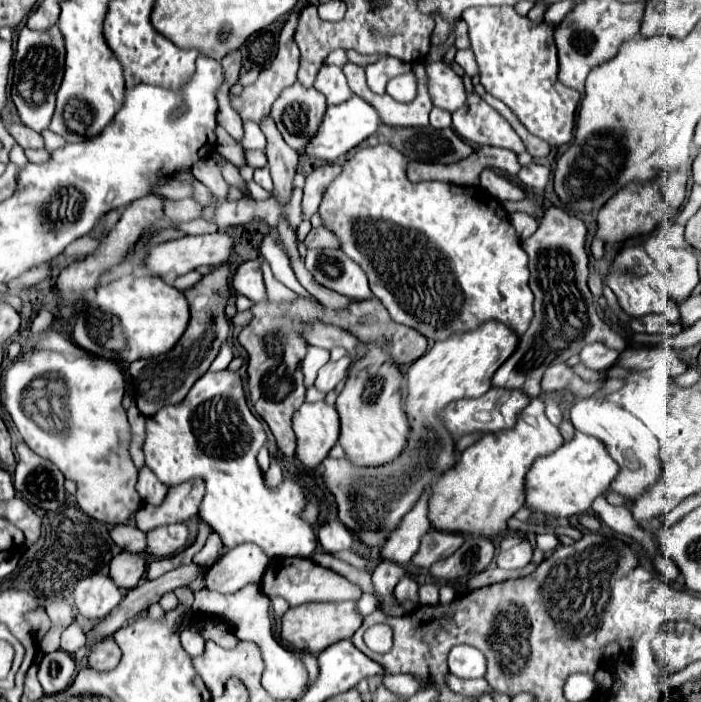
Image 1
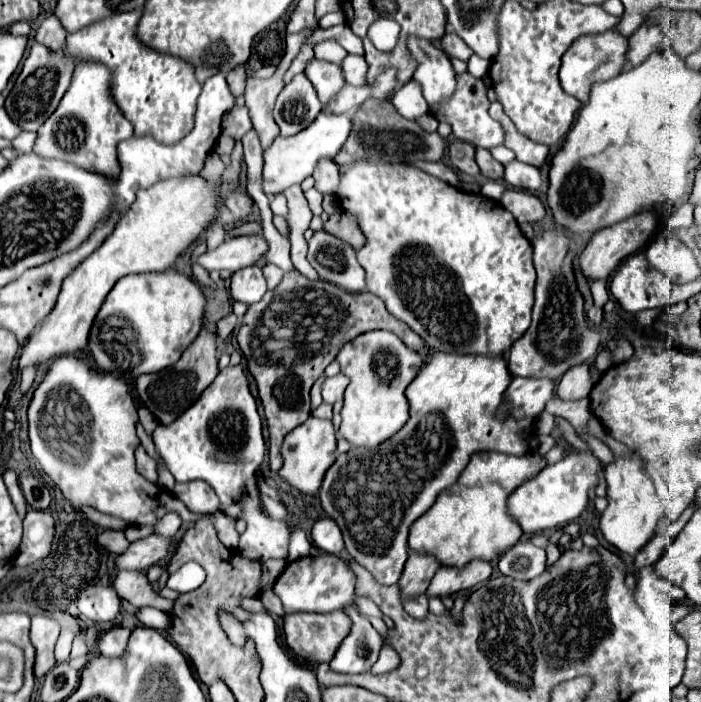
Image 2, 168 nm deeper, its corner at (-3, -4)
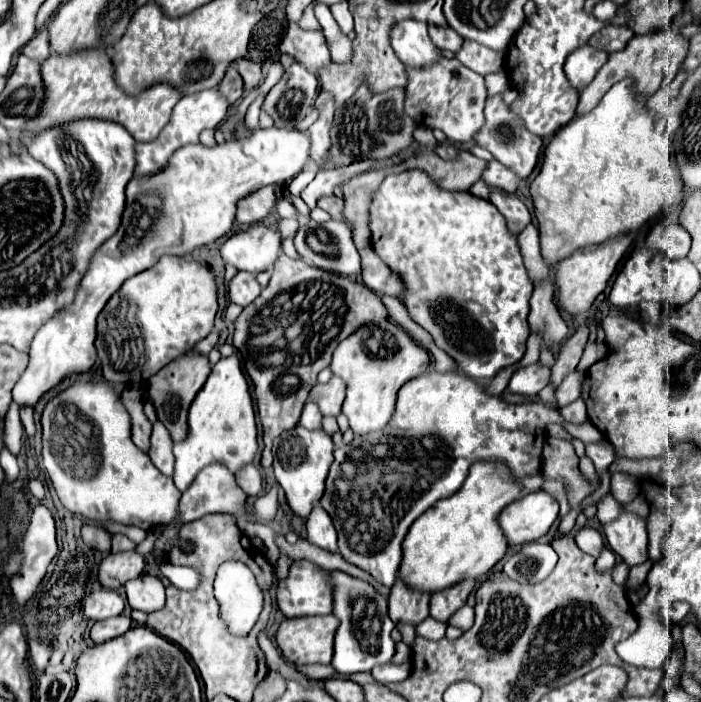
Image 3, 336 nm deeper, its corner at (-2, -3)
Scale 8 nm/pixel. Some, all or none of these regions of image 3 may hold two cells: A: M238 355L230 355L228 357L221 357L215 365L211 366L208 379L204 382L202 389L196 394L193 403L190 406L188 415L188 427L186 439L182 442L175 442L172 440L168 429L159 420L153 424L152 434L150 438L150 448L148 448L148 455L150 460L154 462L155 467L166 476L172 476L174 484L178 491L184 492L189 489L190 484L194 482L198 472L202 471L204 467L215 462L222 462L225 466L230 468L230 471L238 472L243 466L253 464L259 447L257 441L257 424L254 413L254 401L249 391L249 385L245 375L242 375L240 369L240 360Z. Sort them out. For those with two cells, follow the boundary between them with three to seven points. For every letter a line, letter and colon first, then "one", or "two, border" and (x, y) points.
A: two, border (174, 441), (172, 444), (174, 458), (172, 475)

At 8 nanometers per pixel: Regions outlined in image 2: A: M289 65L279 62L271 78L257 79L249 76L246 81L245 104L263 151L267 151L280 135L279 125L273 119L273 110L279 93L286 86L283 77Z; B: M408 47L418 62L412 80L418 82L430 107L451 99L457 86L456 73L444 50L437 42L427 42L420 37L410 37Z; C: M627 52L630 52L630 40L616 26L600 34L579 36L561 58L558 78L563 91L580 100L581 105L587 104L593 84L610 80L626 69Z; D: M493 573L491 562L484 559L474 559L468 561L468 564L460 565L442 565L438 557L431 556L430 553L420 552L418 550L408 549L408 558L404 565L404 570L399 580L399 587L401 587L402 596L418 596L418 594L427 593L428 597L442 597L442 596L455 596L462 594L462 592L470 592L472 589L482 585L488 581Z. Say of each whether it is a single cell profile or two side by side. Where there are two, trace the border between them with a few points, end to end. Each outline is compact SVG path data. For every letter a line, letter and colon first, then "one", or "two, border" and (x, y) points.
A: one
B: one
C: one
D: two, border (442, 565), (430, 579), (426, 592)

